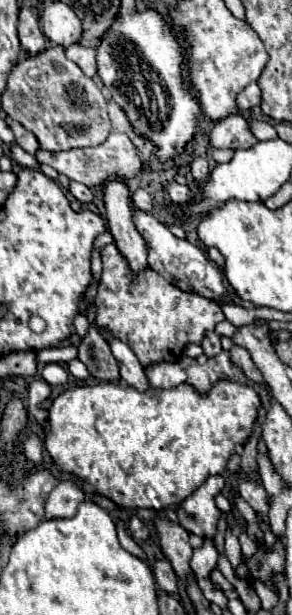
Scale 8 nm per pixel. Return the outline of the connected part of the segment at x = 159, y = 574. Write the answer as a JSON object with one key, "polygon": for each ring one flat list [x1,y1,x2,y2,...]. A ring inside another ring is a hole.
{"polygon":[[162,557,162,559,156,559,156,563,154,563,154,577,156,577,156,583,158,583,158,587,162,589,162,591,166,591,166,593,176,593,176,575,174,575,174,569,172,569,172,565,168,563,168,559,166,557]]}

